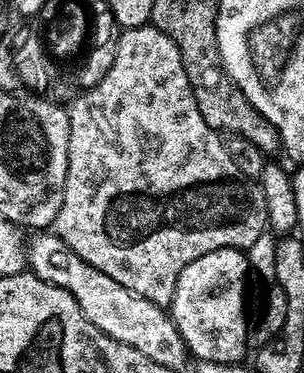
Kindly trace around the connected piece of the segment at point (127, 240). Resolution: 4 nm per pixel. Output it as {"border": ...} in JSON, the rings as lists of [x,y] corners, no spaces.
{"border":[[[149,23],[137,29],[124,29],[116,37],[116,54],[114,63],[110,63],[110,71],[94,87],[83,90],[73,105],[67,106],[68,122],[70,123],[70,143],[68,144],[68,166],[66,167],[66,183],[62,191],[60,205],[56,209],[54,232],[66,243],[70,251],[77,253],[90,267],[98,267],[102,275],[110,275],[122,287],[150,299],[150,303],[161,307],[171,306],[174,299],[174,287],[178,283],[178,275],[194,259],[202,259],[202,255],[210,255],[210,251],[219,249],[239,249],[246,251],[260,235],[266,231],[266,203],[255,180],[248,178],[230,159],[224,146],[224,137],[215,129],[211,129],[202,119],[202,111],[198,111],[198,103],[194,99],[194,91],[190,79],[186,75],[186,67],[182,67],[182,55],[161,29]]]}

